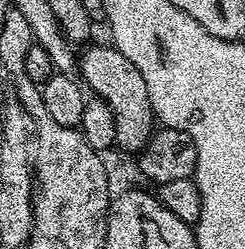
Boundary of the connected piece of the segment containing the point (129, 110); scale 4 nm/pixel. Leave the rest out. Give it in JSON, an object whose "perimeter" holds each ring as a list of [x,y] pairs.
{"perimeter":[[[112,45],[106,47],[86,46],[80,52],[81,79],[84,86],[94,96],[103,97],[111,109],[111,117],[115,117],[115,144],[125,151],[140,153],[147,145],[155,130],[155,116],[151,97],[147,97],[147,81],[139,74],[139,69],[119,53],[119,49]]]}

